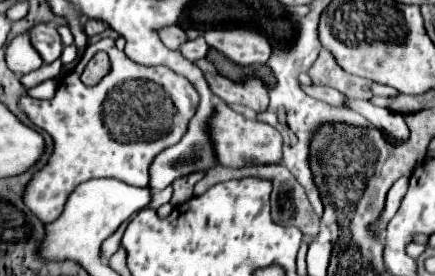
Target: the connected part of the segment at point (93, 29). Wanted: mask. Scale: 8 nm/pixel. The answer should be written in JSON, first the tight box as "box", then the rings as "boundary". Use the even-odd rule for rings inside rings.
{"box":[84,19,108,37],"boundary":[[[88,19],[86,25],[84,25],[84,31],[86,31],[88,37],[98,35],[98,33],[102,33],[102,31],[106,31],[106,29],[108,29],[108,23],[104,23],[104,21],[100,21],[100,19]]]}

